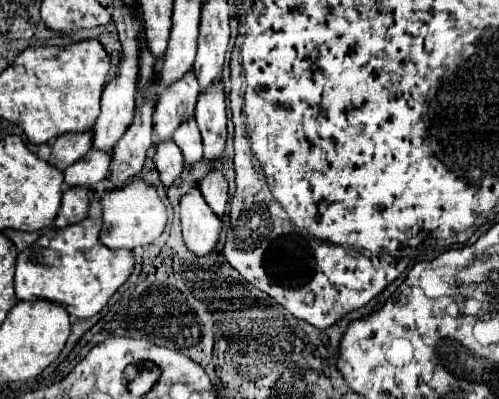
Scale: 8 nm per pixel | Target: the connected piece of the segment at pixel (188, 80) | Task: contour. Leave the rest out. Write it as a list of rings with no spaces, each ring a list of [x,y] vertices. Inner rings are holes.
[[[190,70],[190,74],[184,74],[174,86],[160,92],[154,110],[154,132],[160,140],[168,140],[174,130],[194,114],[198,88],[198,80]]]

